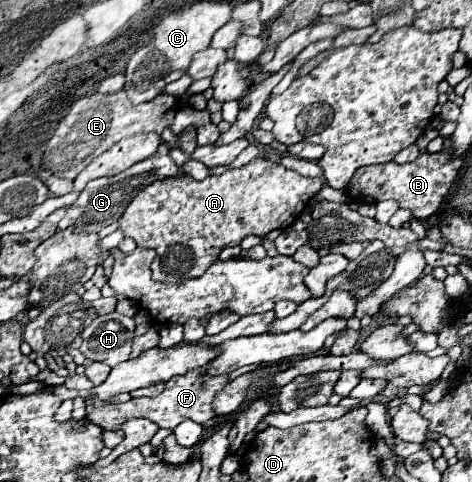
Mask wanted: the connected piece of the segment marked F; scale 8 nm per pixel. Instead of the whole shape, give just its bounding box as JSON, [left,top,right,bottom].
[85,365,229,431]

